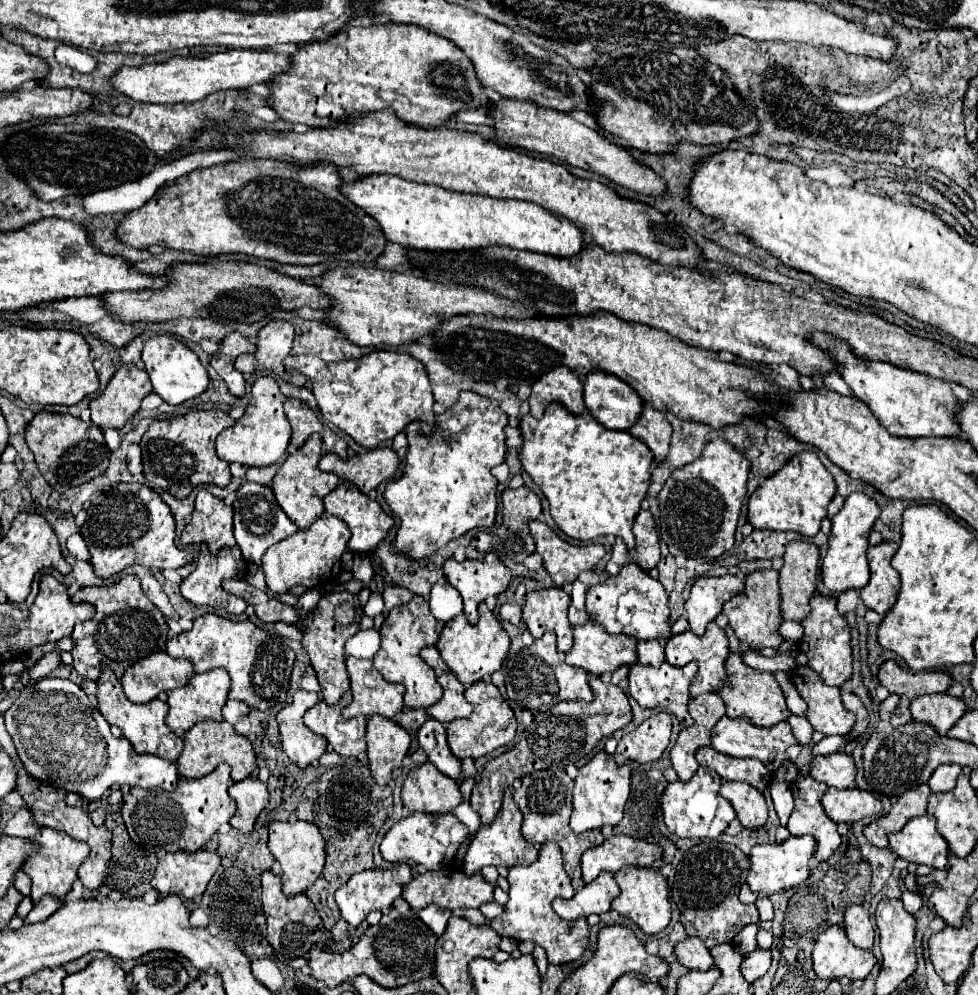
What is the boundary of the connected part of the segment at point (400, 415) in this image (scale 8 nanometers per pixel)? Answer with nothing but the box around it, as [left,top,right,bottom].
[284,350,434,448]

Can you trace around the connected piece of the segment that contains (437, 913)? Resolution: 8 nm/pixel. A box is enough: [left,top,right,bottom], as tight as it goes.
[416,904,452,936]

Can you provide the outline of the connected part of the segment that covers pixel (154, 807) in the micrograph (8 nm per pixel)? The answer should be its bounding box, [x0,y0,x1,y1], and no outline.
[122,764,236,852]

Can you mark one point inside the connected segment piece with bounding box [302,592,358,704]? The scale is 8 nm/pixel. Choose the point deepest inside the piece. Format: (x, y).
(323, 639)

